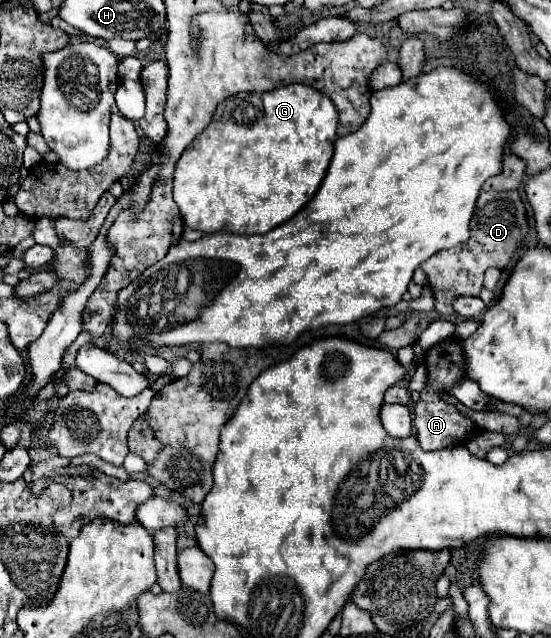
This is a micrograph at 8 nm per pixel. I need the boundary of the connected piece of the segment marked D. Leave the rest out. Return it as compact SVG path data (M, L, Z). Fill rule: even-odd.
M482 191L476 201L470 231L472 231L472 235L466 243L462 243L458 247L444 249L442 253L430 257L428 261L424 261L420 265L428 277L432 291L434 291L436 311L440 315L454 313L452 299L456 295L474 295L476 297L482 289L484 271L488 267L506 269L508 263L512 263L512 259L516 257L520 241L524 241L524 237L528 233L526 209L520 199L520 193L518 191L502 191L502 193Z

